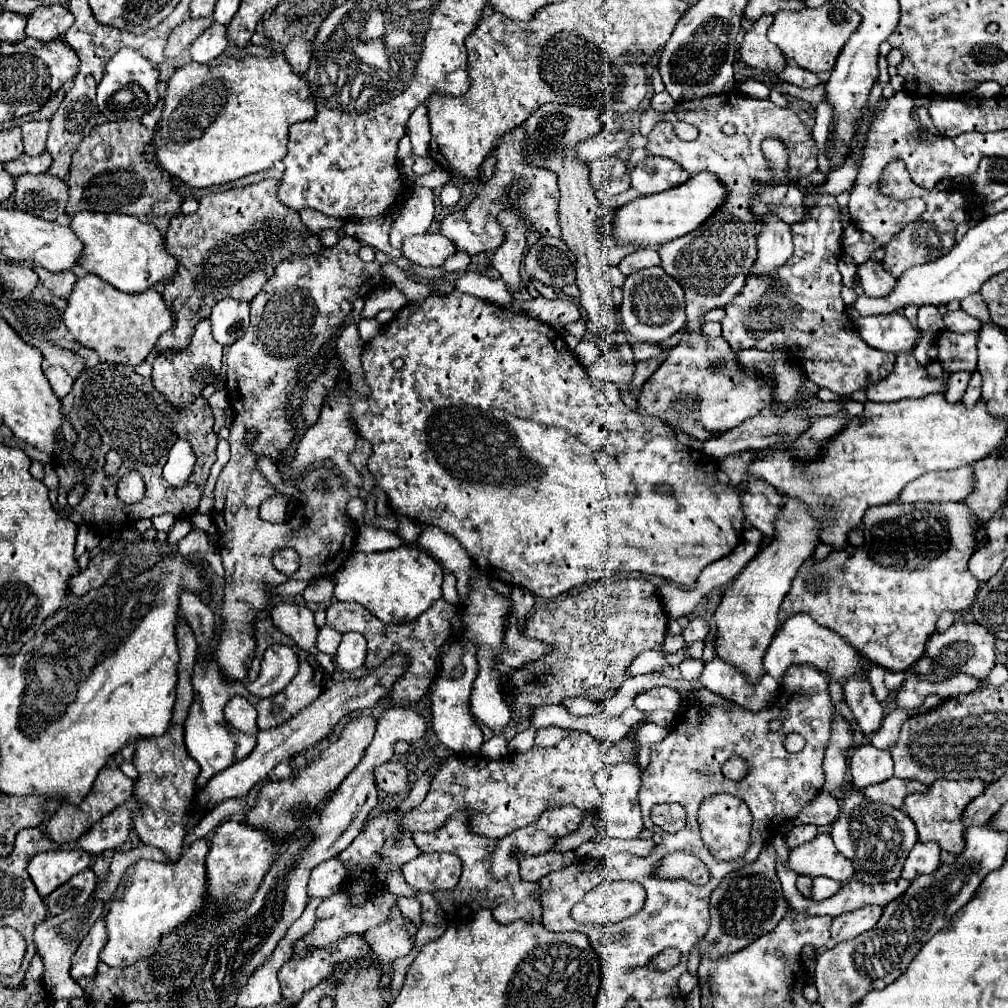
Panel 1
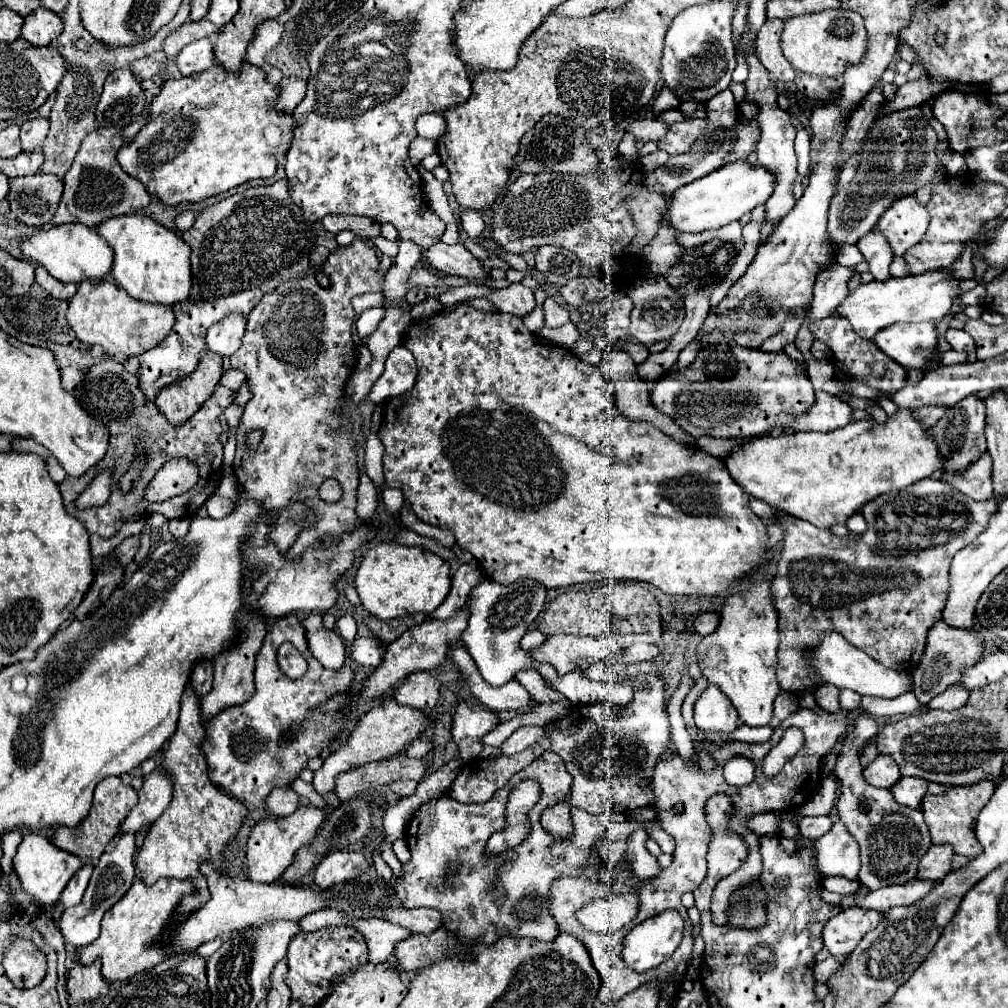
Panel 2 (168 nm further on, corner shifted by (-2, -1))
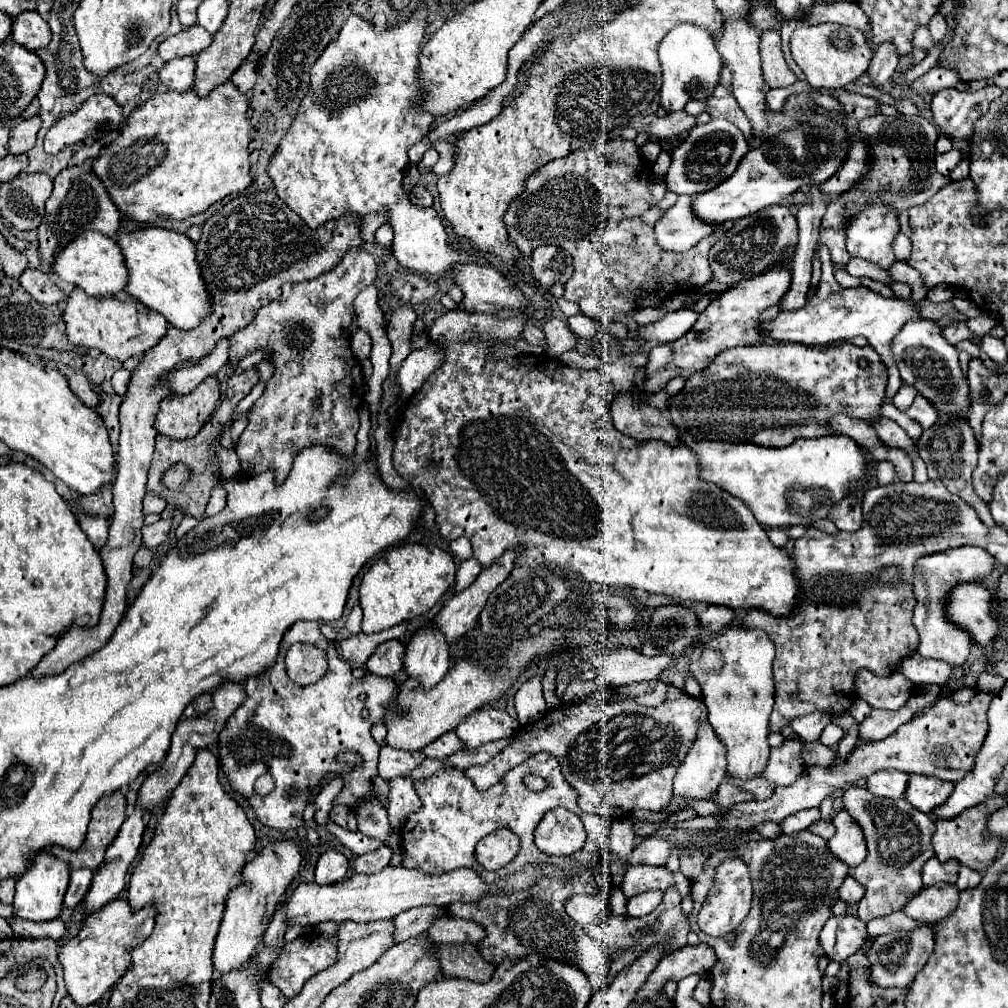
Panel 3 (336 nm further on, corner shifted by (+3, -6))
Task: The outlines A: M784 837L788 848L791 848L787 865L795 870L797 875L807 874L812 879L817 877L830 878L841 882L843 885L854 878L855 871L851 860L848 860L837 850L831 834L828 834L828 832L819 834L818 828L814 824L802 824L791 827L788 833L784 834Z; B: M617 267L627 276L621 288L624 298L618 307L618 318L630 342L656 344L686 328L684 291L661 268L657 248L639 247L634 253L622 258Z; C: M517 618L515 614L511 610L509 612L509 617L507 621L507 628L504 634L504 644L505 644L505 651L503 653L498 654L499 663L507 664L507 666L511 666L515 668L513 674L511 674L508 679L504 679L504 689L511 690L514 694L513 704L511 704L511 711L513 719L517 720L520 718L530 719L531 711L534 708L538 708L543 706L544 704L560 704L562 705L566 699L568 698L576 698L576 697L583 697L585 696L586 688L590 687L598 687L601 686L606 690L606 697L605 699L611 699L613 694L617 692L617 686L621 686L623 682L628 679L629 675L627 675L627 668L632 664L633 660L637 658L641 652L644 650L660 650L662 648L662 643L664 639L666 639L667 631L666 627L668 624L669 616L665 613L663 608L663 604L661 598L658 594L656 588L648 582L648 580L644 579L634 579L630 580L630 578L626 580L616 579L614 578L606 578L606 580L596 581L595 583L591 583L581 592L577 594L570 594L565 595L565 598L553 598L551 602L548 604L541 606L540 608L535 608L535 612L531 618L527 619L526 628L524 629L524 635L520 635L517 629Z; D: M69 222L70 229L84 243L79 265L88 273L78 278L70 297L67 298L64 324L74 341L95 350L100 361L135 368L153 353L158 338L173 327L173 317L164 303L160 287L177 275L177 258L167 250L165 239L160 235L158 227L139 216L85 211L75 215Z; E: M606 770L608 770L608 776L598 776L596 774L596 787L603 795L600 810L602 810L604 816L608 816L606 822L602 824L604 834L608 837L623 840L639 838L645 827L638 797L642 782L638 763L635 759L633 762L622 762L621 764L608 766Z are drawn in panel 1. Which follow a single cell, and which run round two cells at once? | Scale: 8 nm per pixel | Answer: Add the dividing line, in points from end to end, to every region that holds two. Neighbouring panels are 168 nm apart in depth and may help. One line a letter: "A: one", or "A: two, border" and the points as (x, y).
A: two, border (818, 834), (804, 842), (791, 849)
B: two, border (660, 266), (653, 265), (634, 270), (627, 276)
C: two, border (523, 636), (546, 641), (553, 649), (541, 658), (525, 663), (515, 669)
D: two, border (88, 273), (95, 273), (126, 293), (139, 293), (152, 286), (159, 288)
E: one

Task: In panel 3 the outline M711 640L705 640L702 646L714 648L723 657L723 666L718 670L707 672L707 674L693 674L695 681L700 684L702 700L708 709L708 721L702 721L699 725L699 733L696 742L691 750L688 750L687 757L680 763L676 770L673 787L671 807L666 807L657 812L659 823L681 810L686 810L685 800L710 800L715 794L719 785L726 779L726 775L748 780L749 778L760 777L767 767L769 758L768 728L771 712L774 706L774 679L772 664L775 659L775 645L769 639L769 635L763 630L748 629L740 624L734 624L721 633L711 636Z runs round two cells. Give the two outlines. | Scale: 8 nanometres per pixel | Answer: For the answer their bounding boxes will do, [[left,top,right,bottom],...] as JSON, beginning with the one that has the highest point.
[[693,624,775,780],[657,721,726,823]]

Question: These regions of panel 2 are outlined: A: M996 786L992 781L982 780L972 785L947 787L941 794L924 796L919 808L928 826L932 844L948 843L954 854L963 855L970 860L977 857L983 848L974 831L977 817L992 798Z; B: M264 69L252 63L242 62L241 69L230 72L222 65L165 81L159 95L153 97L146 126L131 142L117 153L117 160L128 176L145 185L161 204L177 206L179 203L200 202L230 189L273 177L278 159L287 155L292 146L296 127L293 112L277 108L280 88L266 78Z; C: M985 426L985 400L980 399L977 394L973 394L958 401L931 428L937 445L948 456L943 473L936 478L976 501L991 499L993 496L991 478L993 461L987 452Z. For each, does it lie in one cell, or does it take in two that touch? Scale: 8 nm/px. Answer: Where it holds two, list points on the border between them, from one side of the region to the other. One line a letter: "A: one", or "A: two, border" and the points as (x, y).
A: one
B: one
C: two, border (986, 452), (963, 469), (953, 472), (943, 471)

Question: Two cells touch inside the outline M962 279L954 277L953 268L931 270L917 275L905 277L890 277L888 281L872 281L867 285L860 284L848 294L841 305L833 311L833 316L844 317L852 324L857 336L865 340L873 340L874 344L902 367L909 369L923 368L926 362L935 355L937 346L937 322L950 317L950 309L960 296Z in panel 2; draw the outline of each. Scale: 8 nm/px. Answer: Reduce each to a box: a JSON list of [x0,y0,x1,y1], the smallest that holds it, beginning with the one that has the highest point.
[[833,268,962,340],[873,322,937,370]]

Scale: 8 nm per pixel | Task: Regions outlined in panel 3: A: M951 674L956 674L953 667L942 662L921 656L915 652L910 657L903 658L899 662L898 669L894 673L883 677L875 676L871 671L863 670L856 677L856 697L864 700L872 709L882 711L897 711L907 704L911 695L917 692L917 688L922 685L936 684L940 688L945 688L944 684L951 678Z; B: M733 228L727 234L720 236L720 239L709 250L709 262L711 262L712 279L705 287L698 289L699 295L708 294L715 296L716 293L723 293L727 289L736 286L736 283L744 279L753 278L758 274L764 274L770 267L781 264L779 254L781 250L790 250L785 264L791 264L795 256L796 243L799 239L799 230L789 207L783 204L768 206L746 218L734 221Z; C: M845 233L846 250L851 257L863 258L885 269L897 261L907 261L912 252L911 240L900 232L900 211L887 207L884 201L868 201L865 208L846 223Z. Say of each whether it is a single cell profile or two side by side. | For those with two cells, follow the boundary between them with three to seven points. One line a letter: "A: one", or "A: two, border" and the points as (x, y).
A: two, border (896, 670), (900, 671), (918, 686)
B: one
C: two, border (899, 230), (891, 242), (892, 252), (897, 260)

